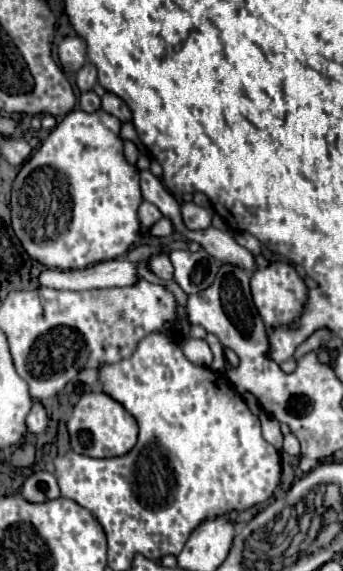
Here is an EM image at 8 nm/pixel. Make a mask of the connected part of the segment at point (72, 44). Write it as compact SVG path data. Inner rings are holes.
M65 37L59 43L59 61L65 73L77 73L85 63L85 43L81 37Z

